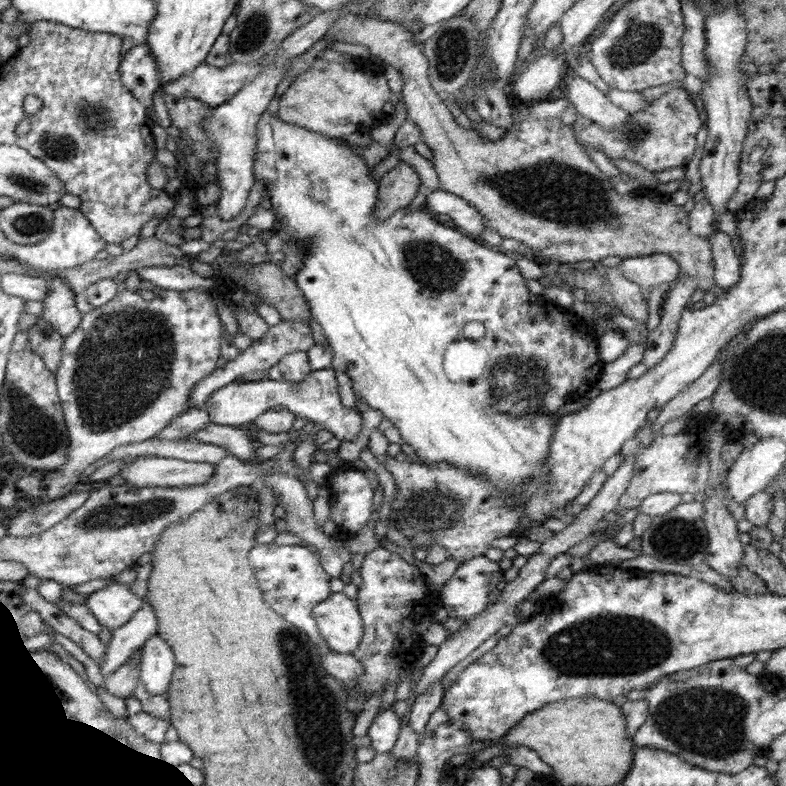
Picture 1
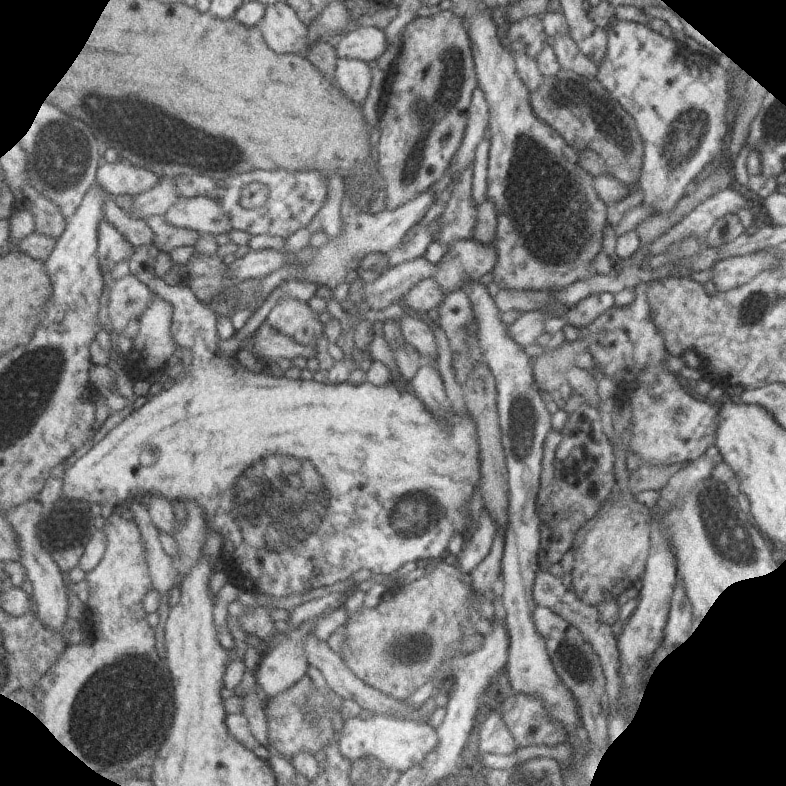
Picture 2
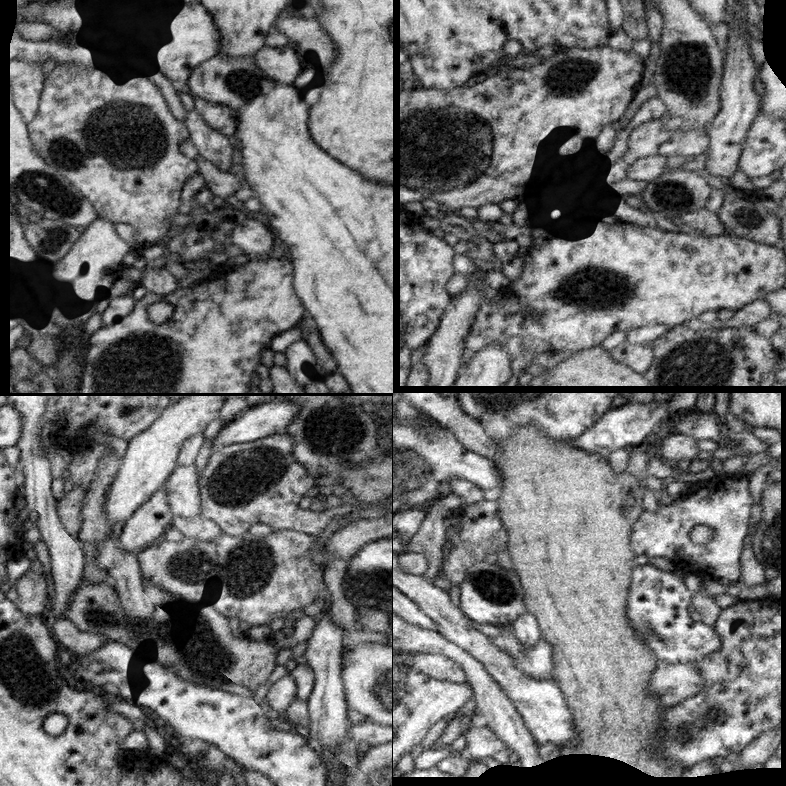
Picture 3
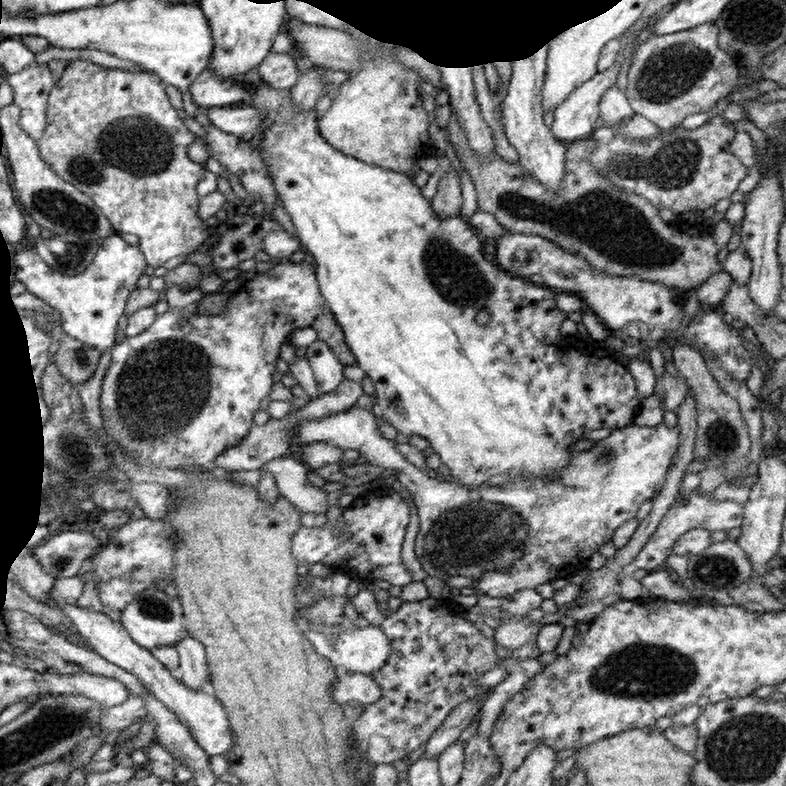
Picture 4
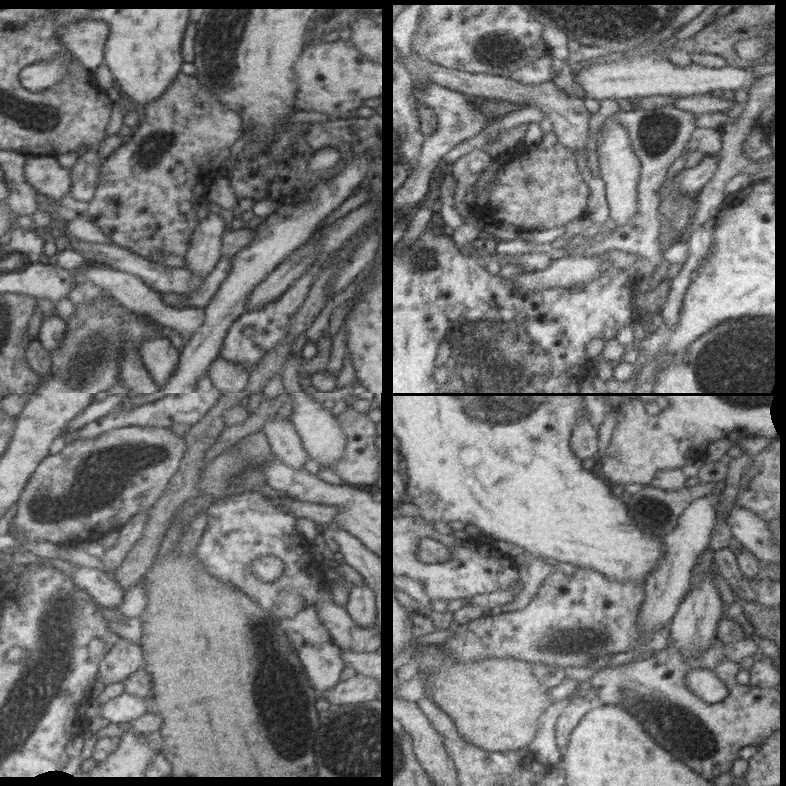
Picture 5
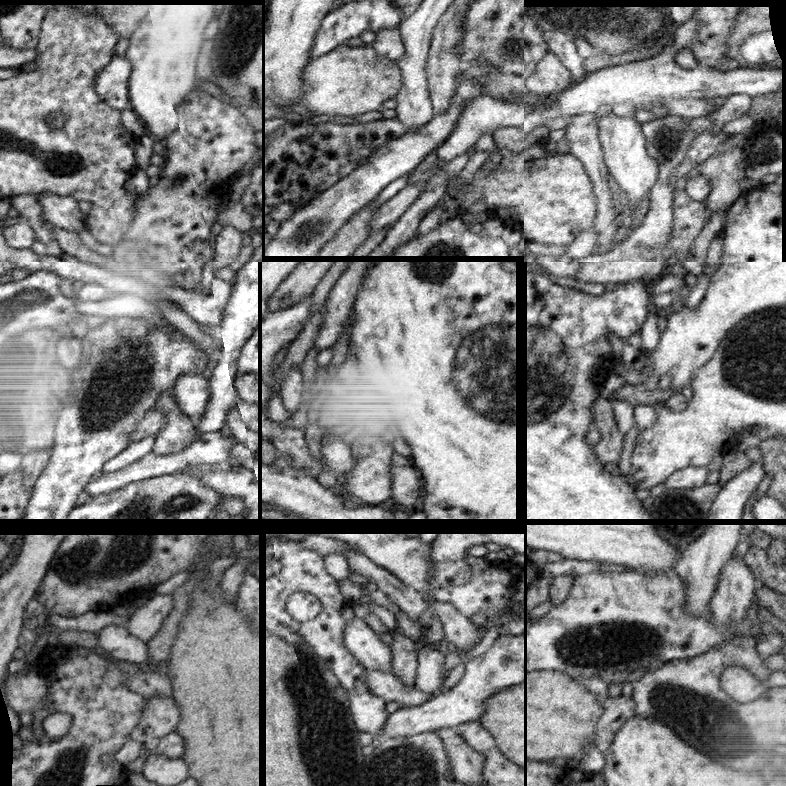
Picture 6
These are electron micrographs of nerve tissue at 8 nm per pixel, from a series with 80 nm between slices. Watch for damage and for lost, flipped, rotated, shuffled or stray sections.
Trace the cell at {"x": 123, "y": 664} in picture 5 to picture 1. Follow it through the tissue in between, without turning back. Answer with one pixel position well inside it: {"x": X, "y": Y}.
{"x": 157, "y": 666}

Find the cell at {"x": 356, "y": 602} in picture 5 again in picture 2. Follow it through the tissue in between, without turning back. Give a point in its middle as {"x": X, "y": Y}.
{"x": 137, "y": 233}

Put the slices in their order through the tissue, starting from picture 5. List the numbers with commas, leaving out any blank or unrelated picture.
5, 6, 2, 1, 4, 3

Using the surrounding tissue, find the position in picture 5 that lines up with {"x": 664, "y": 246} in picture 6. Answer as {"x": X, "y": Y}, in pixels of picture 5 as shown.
{"x": 648, "y": 239}

